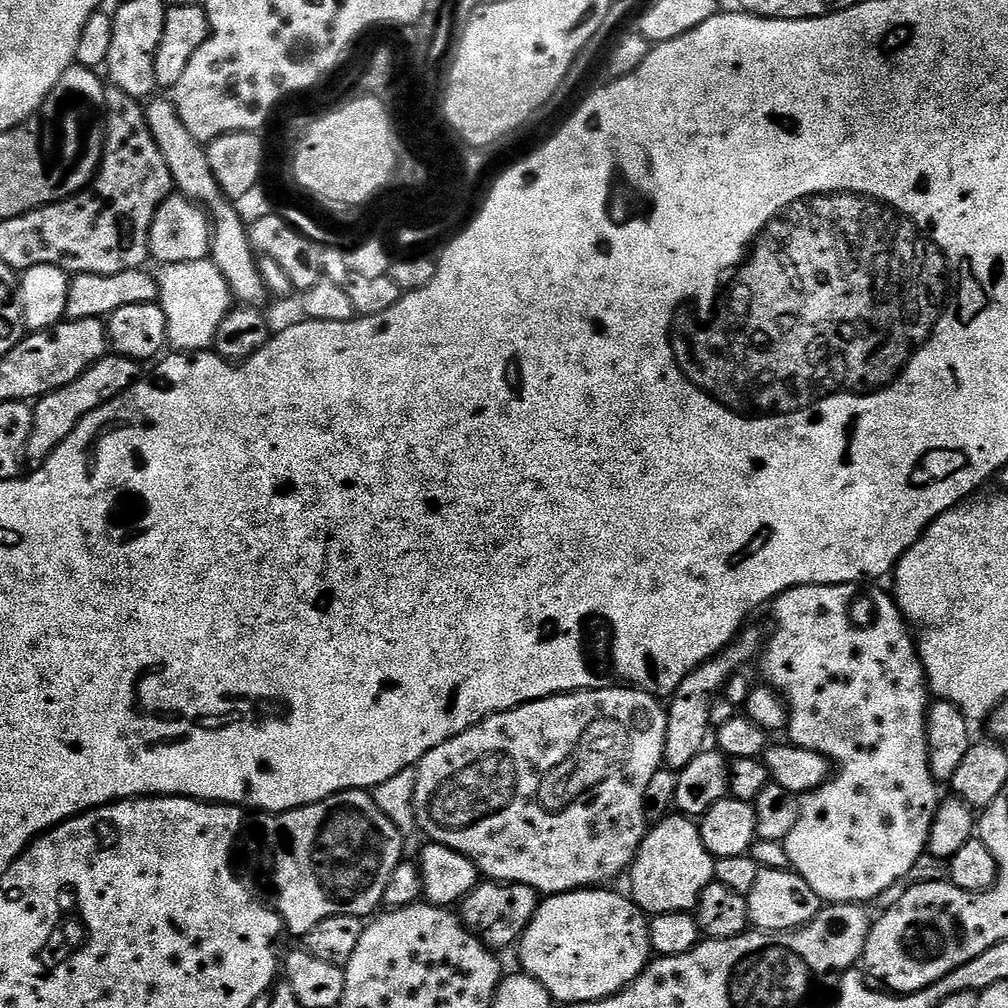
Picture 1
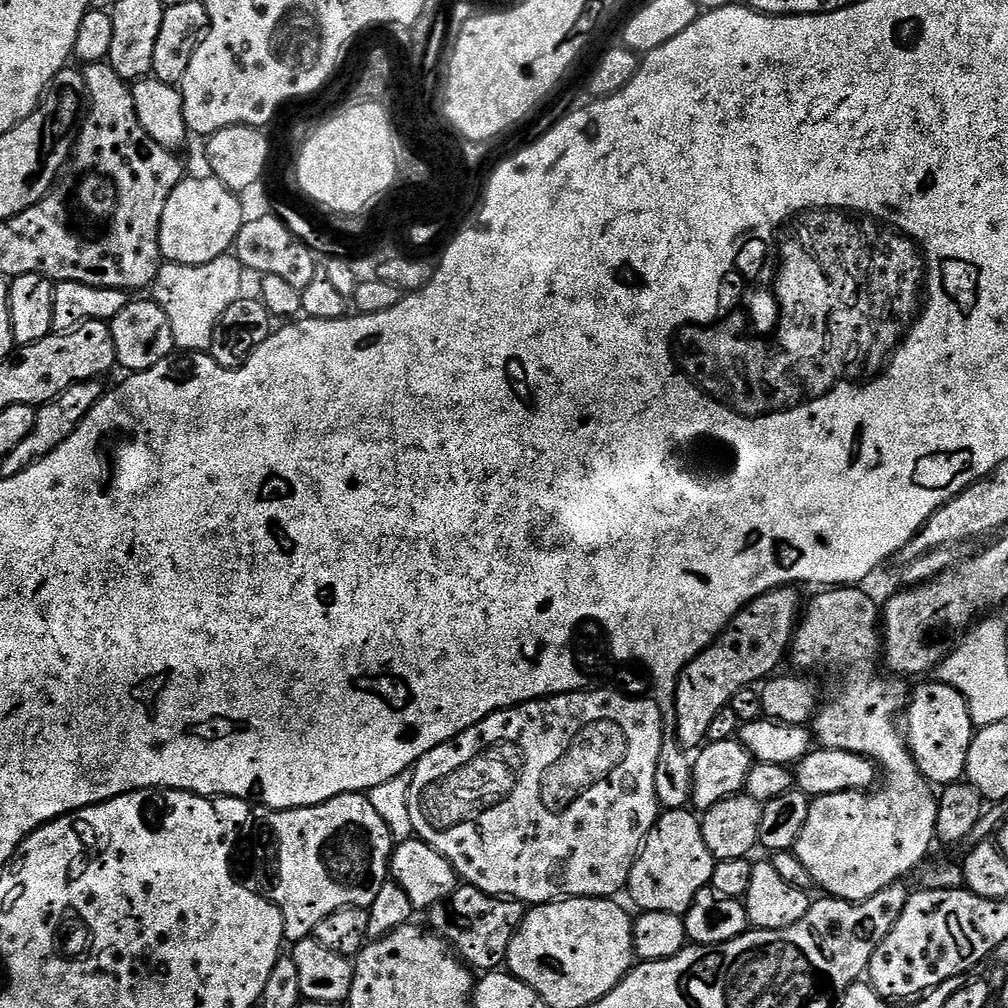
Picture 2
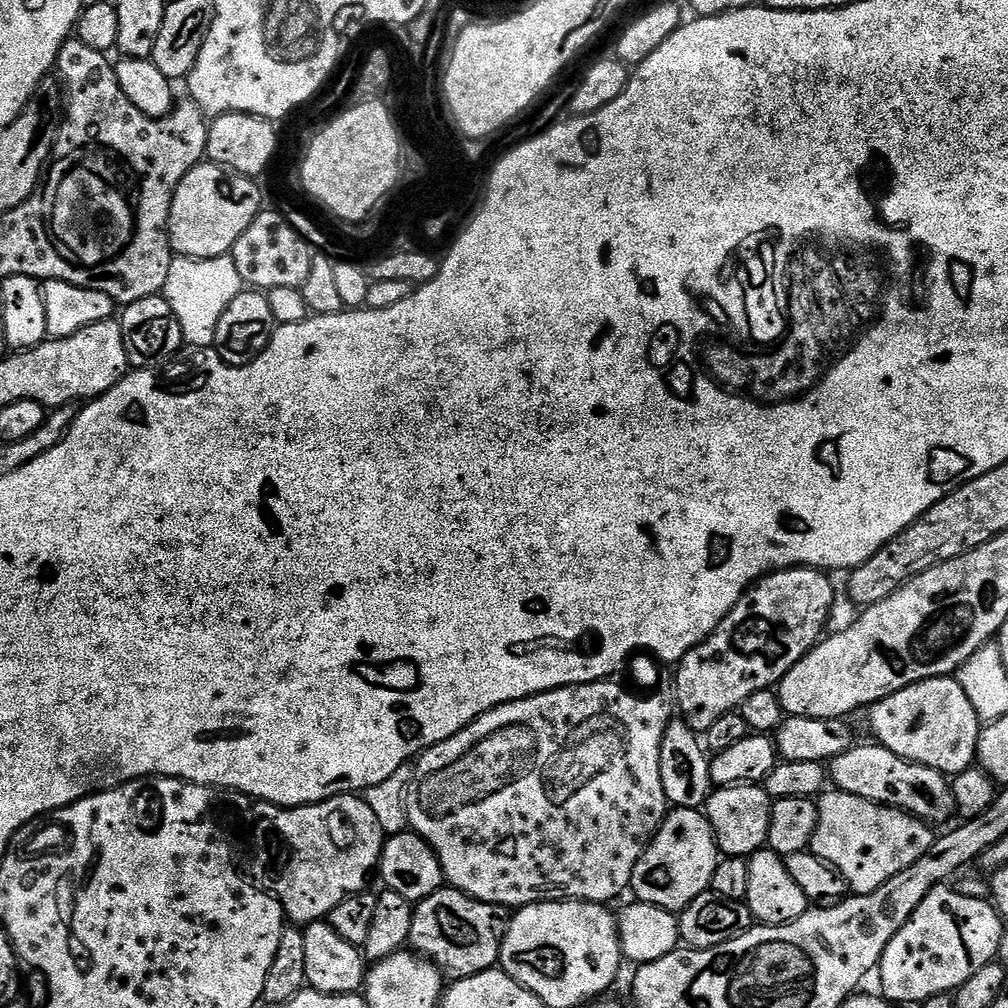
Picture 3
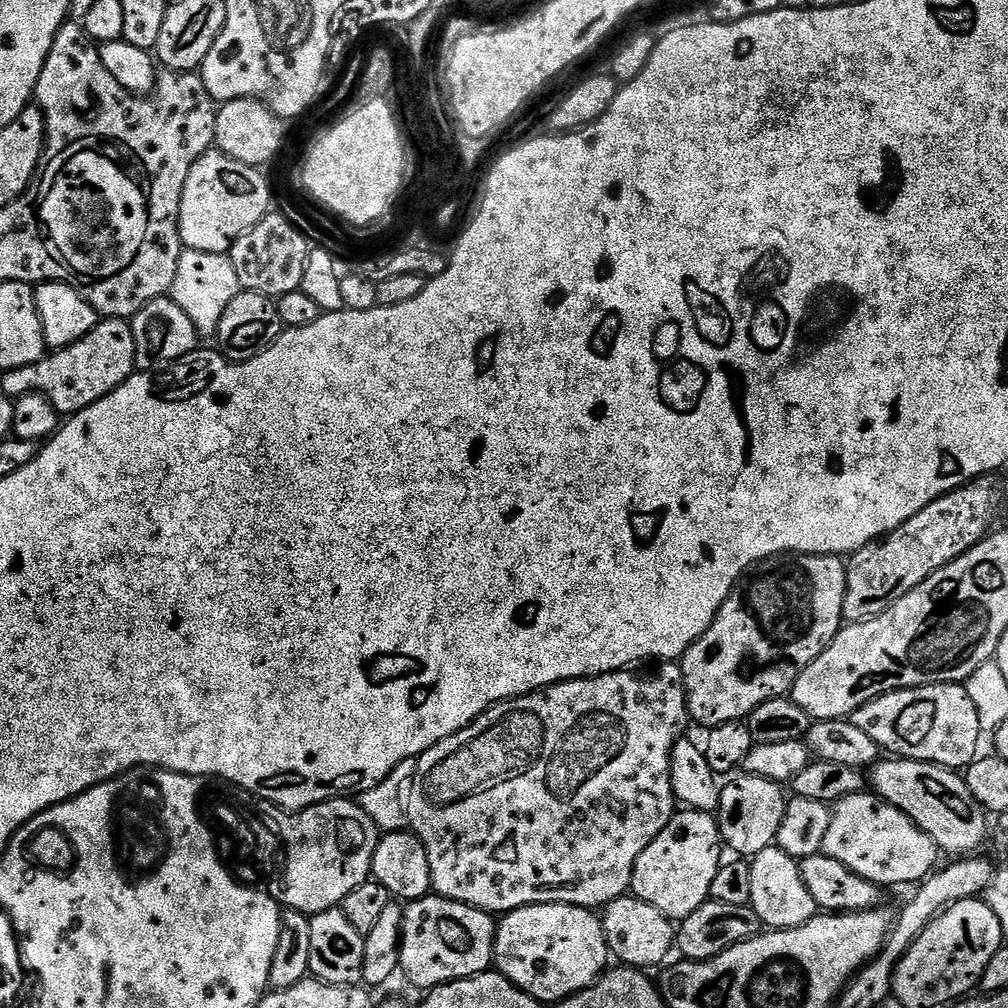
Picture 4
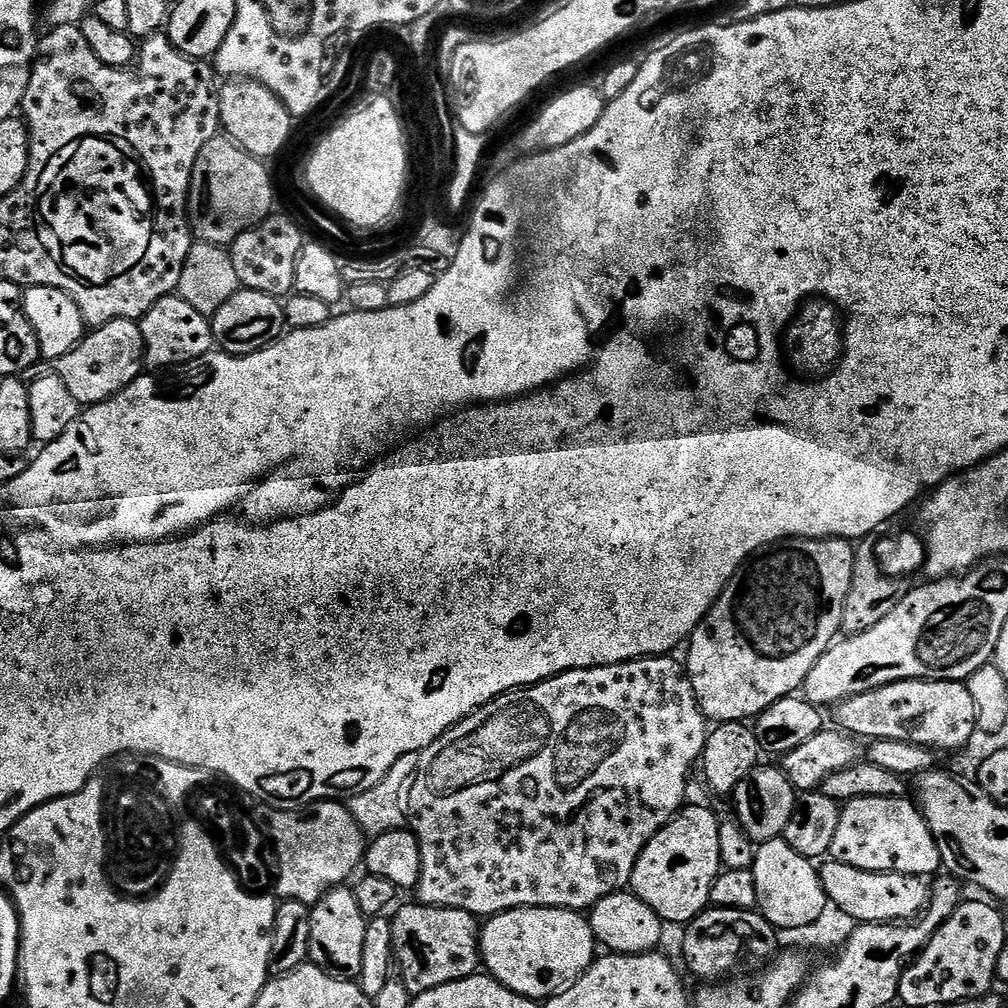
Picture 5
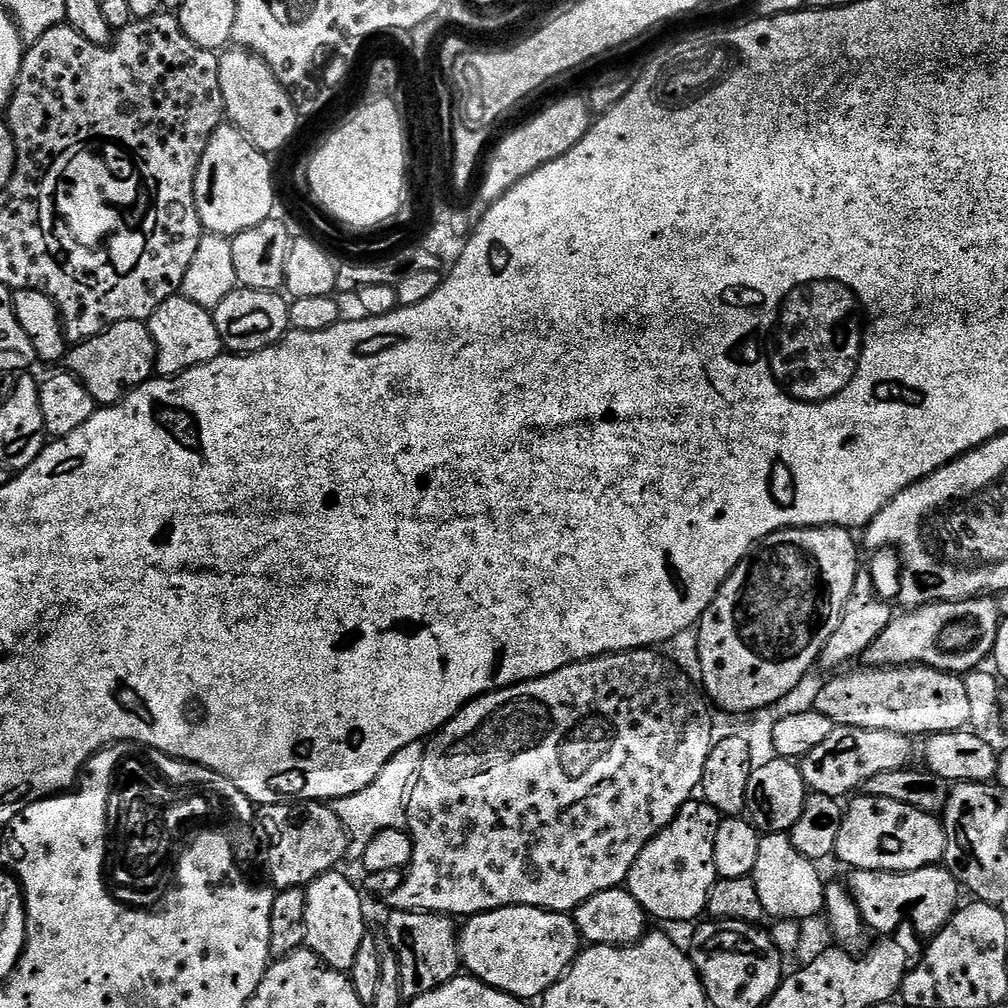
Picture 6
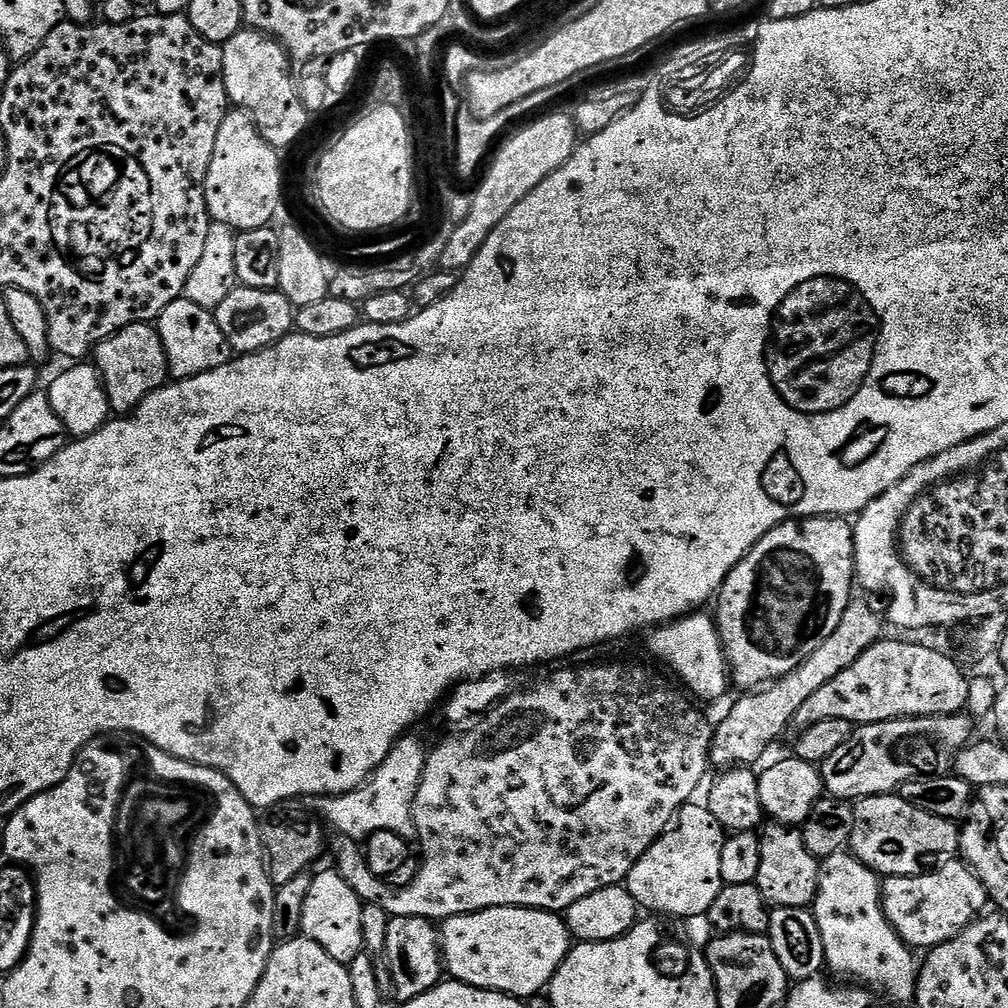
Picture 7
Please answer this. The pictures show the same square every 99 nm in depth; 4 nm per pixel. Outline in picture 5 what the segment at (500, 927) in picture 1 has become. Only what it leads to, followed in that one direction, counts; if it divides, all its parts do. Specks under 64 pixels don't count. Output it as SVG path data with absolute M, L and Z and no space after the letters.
M411 903L405 908L397 907L396 916L391 917L394 960L398 965L398 976L404 981L410 996L415 998L426 990L477 975L482 964L481 925L477 917L461 908L435 908L429 904Z

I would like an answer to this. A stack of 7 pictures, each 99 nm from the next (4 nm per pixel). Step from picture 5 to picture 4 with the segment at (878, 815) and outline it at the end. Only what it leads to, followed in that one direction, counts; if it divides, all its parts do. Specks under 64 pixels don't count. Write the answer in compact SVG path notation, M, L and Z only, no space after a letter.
M837 802L831 805L832 817L830 830L826 830L826 842L823 855L842 862L854 874L866 878L870 882L881 886L887 884L912 884L919 885L928 879L937 867L938 849L930 834L923 832L909 816L904 816L902 810L883 802L876 804L852 804L856 802Z

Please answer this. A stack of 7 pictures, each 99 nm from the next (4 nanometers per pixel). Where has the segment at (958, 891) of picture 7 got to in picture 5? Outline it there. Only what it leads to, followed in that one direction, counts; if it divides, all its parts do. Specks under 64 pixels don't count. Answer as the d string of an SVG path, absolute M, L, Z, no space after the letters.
M831 858L825 859L819 865L818 873L828 901L834 902L839 909L850 914L850 917L861 924L911 922L928 906L930 888L918 876L907 876L897 872L867 872Z

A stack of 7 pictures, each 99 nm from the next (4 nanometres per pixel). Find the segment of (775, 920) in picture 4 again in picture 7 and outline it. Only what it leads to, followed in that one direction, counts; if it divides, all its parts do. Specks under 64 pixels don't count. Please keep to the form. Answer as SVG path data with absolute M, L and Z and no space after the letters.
M769 823L759 833L759 840L761 862L754 883L760 887L764 901L773 909L807 909L816 898L821 861L806 850L806 844L795 827Z

